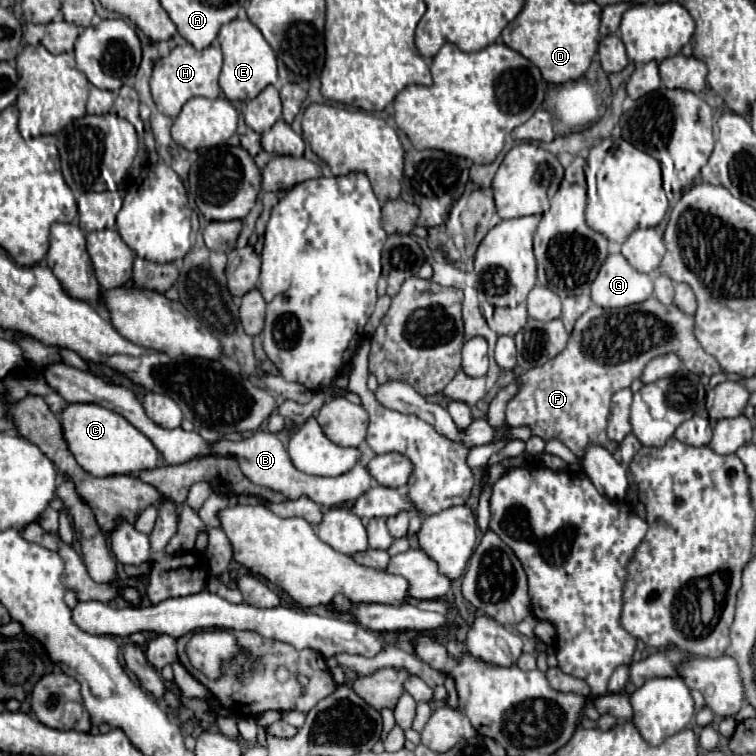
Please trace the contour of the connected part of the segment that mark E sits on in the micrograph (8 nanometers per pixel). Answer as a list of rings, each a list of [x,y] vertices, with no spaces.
[[[231,20],[229,24],[221,26],[219,42],[223,50],[223,68],[219,76],[219,86],[227,100],[251,100],[269,84],[277,84],[277,58],[267,40],[263,38],[261,30],[253,26],[249,20]]]

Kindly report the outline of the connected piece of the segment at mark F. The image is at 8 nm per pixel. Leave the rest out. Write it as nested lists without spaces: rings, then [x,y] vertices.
[[[651,296],[649,300],[645,300],[641,304],[633,304],[633,306],[619,308],[619,310],[605,310],[599,306],[591,306],[577,320],[577,324],[571,332],[569,344],[561,354],[557,354],[543,366],[535,366],[533,370],[527,370],[527,372],[521,372],[519,376],[515,376],[515,380],[519,382],[519,392],[507,402],[507,422],[509,422],[509,426],[529,424],[531,432],[543,440],[559,438],[561,442],[565,442],[569,446],[569,450],[575,456],[581,456],[589,442],[597,442],[597,444],[605,446],[607,450],[613,450],[617,444],[609,442],[607,434],[605,434],[611,396],[617,390],[629,388],[631,382],[641,376],[641,370],[645,368],[645,362],[649,362],[649,358],[669,354],[669,352],[677,354],[679,360],[685,364],[685,368],[695,374],[711,376],[711,374],[721,372],[721,366],[717,364],[717,360],[713,360],[709,354],[705,354],[701,344],[693,336],[693,318],[681,314],[681,310],[677,310],[675,304],[661,306],[661,302],[657,302],[657,298]]]

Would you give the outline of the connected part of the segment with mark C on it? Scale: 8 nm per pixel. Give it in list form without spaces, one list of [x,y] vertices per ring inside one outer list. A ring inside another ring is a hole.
[[[67,404],[61,410],[61,426],[63,438],[75,454],[77,464],[93,474],[93,476],[109,476],[109,474],[139,474],[141,470],[155,468],[159,464],[159,452],[155,446],[121,414],[111,412],[99,404]]]

